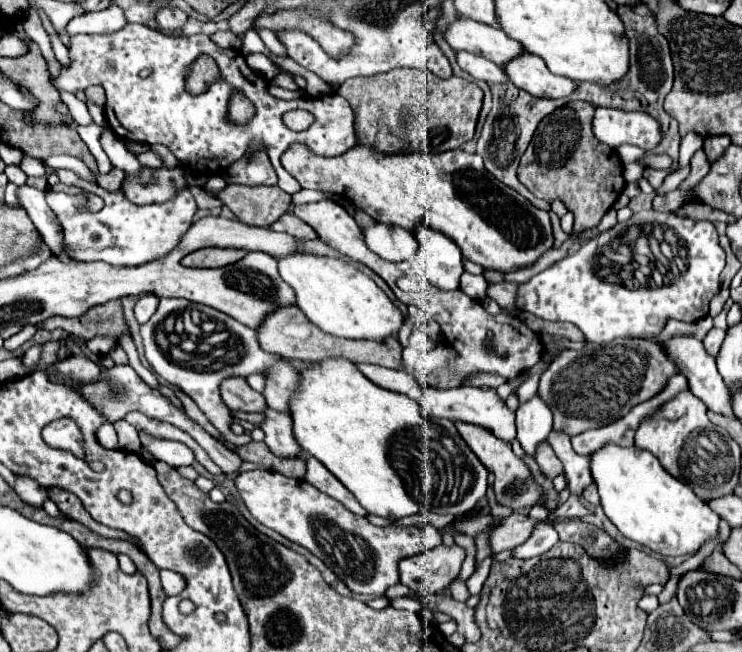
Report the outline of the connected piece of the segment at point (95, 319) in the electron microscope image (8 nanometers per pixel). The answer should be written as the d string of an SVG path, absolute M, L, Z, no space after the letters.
M110 301L104 305L96 305L80 317L52 317L46 321L44 329L64 329L76 337L94 337L94 335L110 335L118 337L126 331L126 321L122 315L120 301Z

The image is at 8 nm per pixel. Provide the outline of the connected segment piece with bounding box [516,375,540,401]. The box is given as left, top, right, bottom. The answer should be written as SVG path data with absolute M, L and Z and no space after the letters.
M532 375L526 383L522 383L520 385L520 389L516 391L516 395L518 395L518 401L528 401L530 397L534 397L534 393L536 393L536 387L538 387L538 375Z

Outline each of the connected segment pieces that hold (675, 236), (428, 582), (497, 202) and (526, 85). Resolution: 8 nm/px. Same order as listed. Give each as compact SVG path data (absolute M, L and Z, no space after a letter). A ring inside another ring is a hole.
M642 211L600 235L624 235L624 245L622 237L620 245L614 237L604 241L590 239L580 251L538 273L528 283L522 283L516 297L518 307L546 321L570 321L586 335L586 341L594 343L606 343L618 337L656 339L668 319L692 323L708 315L708 303L720 291L718 277L726 259L718 233L710 221ZM642 235L648 235L648 271L640 269L636 261L636 255L642 255L642 251L638 253ZM666 237L670 237L670 241L666 241ZM596 297L608 301L592 301Z
M440 545L438 549L428 549L416 557L408 557L398 565L400 583L420 597L430 597L448 587L448 583L458 575L464 557L464 549L458 545Z
M295 143L283 153L281 163L286 171L290 171L300 181L302 187L342 195L344 199L352 201L358 209L374 217L378 223L396 225L412 233L420 223L432 225L432 229L446 233L462 249L462 255L468 261L478 263L484 269L500 271L506 275L516 269L532 267L546 251L554 249L554 233L548 211L534 207L520 193L500 183L484 169L480 155L468 155L464 149L444 151L442 155L380 155L364 145L356 145L354 149L338 157L318 157L305 145Z
M524 53L514 61L504 65L508 79L518 87L528 91L534 97L562 99L574 93L578 85L566 77L554 75L538 55Z

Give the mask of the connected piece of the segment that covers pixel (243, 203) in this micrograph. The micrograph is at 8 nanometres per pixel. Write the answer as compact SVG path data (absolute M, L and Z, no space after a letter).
M226 185L218 199L246 225L270 227L290 209L290 195L278 185Z

